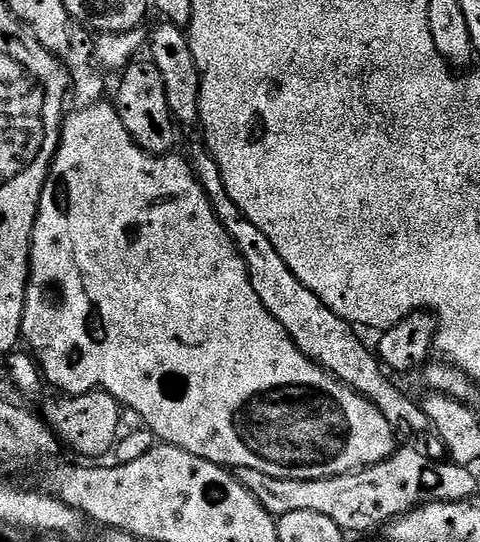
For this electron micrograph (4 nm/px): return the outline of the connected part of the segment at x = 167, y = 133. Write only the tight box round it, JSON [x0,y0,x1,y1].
[114,60,178,154]

